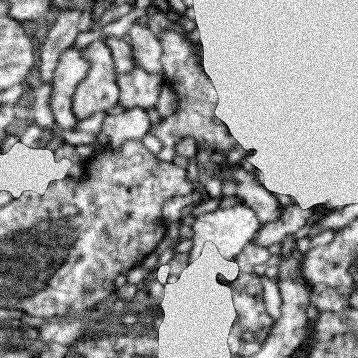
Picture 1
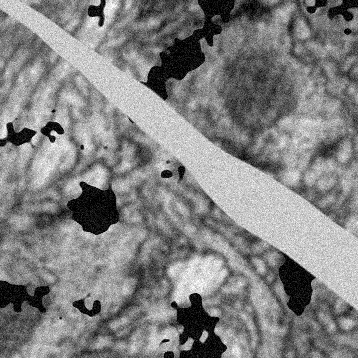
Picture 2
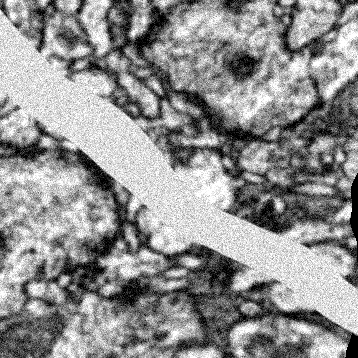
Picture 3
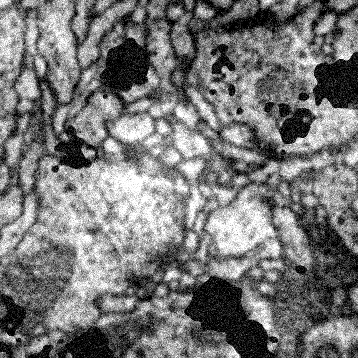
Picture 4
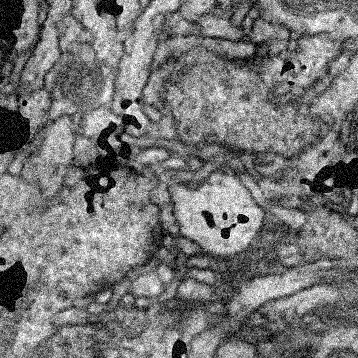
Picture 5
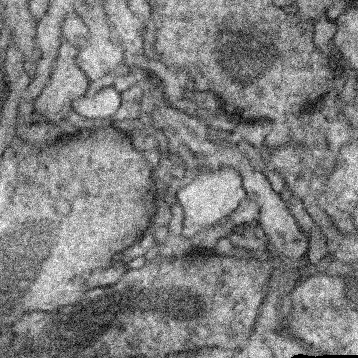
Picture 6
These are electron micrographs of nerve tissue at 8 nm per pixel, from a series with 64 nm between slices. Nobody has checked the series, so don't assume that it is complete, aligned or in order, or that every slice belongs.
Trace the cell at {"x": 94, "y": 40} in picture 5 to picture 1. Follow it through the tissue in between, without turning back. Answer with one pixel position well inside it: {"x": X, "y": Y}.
{"x": 138, "y": 89}

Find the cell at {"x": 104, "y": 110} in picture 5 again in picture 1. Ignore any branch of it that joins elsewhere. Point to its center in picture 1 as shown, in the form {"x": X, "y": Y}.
{"x": 131, "y": 125}

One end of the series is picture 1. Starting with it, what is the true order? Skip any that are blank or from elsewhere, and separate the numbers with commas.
1, 2, 6, 4, 3, 5

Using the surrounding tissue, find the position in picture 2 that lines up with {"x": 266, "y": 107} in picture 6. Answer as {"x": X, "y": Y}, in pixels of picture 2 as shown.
{"x": 277, "y": 154}

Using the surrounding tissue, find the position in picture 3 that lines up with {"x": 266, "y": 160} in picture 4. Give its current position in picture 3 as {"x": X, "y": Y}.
{"x": 218, "y": 136}

